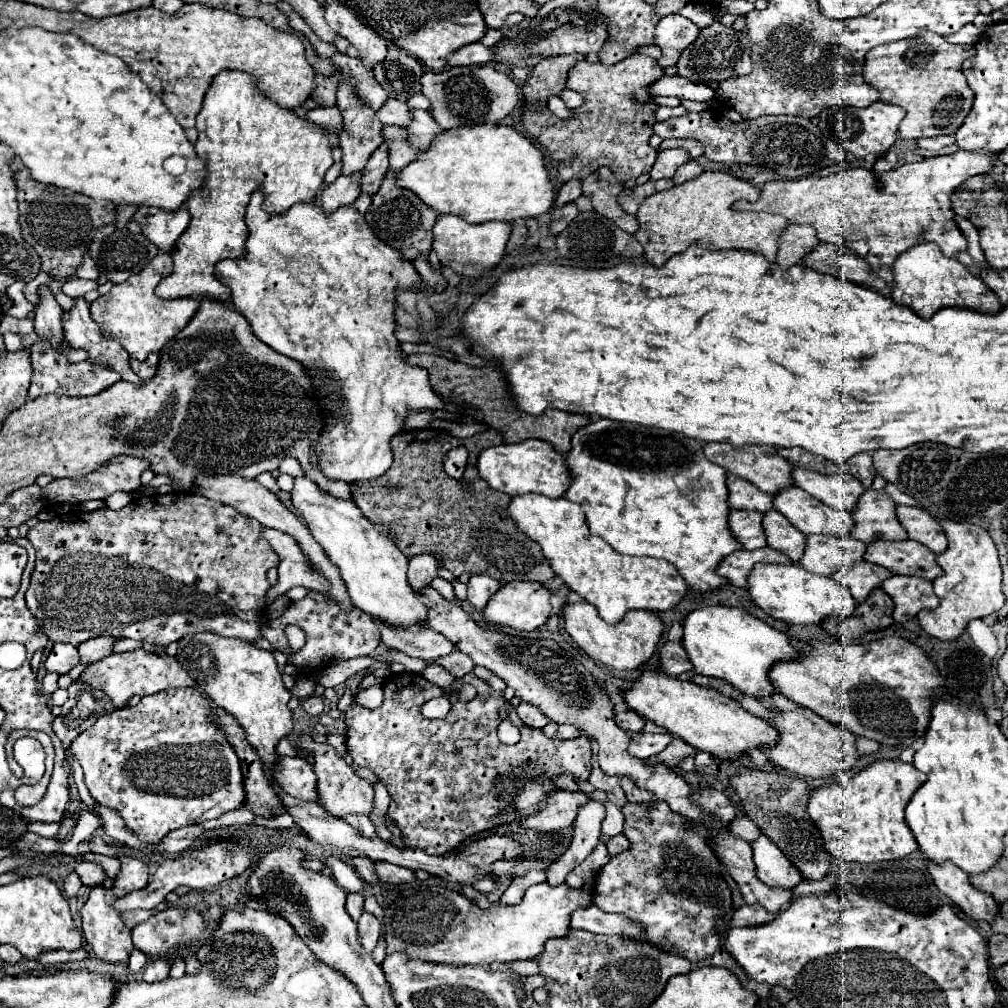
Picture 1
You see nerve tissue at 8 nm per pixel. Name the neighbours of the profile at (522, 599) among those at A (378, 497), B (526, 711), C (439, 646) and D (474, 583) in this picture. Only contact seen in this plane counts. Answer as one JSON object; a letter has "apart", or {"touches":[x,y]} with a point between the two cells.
{"A":{"touches":[523,580]},"B":"apart","C":"apart","D":{"touches":[492,597]}}

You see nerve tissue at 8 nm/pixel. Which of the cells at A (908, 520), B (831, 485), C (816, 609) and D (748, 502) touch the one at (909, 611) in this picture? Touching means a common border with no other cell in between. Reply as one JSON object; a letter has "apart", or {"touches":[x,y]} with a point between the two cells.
{"A":"apart","B":"apart","C":"apart","D":"apart"}

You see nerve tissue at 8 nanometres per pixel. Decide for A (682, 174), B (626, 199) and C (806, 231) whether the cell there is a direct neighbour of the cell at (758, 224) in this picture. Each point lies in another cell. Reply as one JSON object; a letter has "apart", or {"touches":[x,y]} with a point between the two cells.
{"A":{"touches":[689,180]},"B":{"touches":[650,195]},"C":{"touches":[777,242]}}

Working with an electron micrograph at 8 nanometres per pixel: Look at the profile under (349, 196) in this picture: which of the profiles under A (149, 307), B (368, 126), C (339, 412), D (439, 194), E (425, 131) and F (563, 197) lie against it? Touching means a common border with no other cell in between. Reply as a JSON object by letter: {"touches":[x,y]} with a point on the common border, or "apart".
{"A":"apart","B":{"touches":[352,173]},"C":{"touches":[331,212]},"D":"apart","E":"apart","F":"apart"}

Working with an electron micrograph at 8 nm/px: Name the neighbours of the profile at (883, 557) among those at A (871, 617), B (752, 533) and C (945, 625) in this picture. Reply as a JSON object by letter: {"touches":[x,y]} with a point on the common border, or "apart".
{"A":"apart","B":"apart","C":{"touches":[940,568]}}

